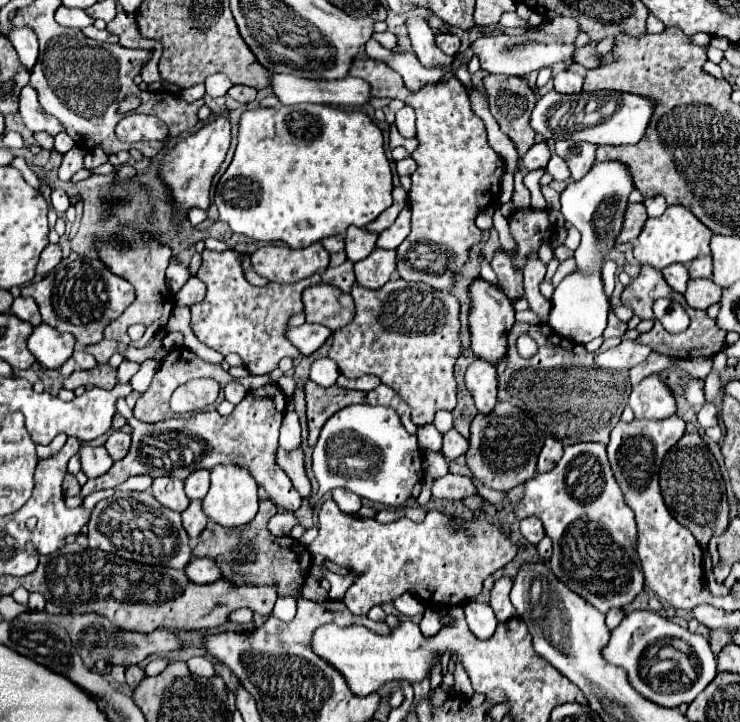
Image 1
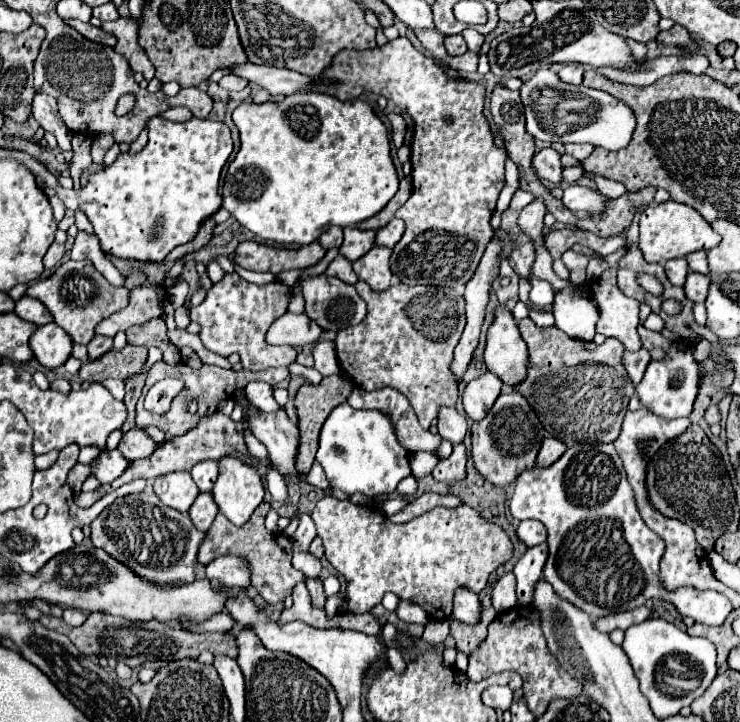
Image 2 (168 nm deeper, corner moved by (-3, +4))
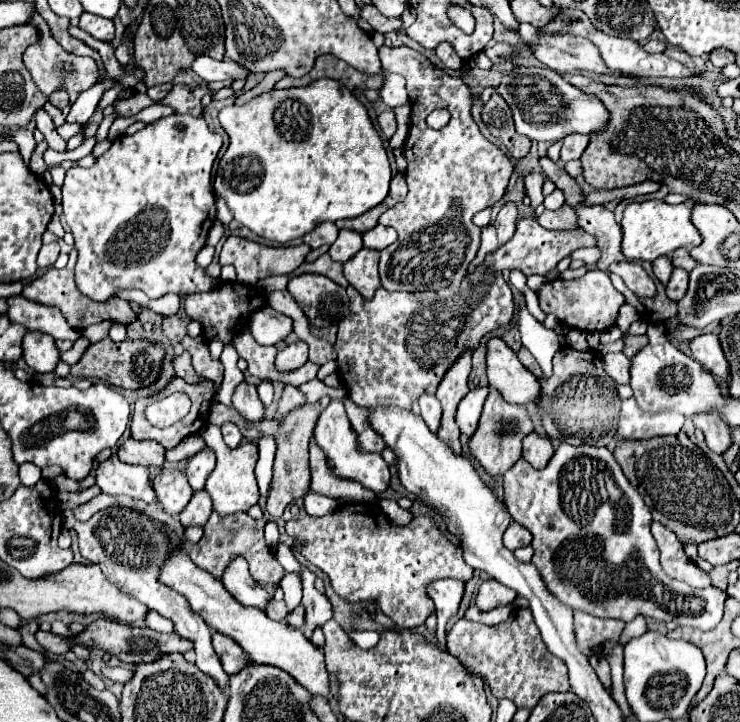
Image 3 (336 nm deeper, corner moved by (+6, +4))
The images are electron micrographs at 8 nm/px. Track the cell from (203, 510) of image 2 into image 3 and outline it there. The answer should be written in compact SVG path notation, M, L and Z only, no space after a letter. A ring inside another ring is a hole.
M206 490L194 492L188 506L180 512L180 522L184 528L188 526L204 526L212 514L212 500Z

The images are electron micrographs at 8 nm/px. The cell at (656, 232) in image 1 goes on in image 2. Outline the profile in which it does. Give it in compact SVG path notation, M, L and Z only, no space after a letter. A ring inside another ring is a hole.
M663 202L663 204L649 204L639 218L639 250L643 252L643 258L647 262L665 262L671 258L687 256L695 250L709 250L721 242L721 236L713 232L711 224L705 222L705 218L689 208L687 204L679 202Z

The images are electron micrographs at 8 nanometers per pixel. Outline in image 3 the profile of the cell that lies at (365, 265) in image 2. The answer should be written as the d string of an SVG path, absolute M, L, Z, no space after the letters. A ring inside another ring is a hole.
M362 248L346 262L346 280L364 296L372 298L380 286L378 278L378 250Z

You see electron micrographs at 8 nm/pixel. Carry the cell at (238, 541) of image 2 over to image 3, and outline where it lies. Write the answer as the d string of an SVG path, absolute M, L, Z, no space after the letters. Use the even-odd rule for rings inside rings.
M212 512L210 520L204 526L202 540L190 548L188 556L198 568L210 572L216 578L222 576L224 568L228 566L228 562L232 558L244 556L250 564L250 574L258 584L278 586L284 576L284 568L276 560L274 550L264 542L264 524L266 524L266 520L254 520L246 512L238 512L236 516L228 516L228 518L220 518L216 512Z

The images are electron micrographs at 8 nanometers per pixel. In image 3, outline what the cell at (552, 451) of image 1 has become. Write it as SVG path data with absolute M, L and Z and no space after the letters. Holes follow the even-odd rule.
M536 432L528 434L524 438L524 450L522 450L522 458L528 460L534 468L544 468L548 464L548 460L554 454L554 446L550 442L550 438L540 436Z

